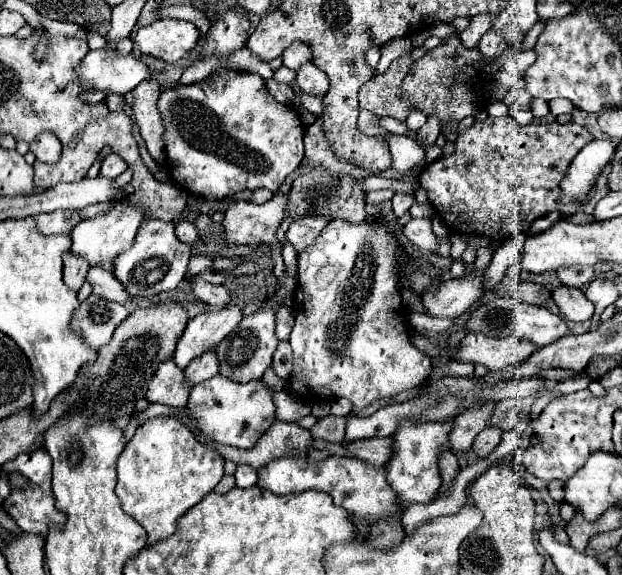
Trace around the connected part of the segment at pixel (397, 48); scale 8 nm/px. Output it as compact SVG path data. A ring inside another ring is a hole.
M408 37L394 39L394 41L390 41L388 45L384 45L384 47L382 47L380 63L378 63L378 67L374 69L374 73L376 73L376 75L378 75L378 73L382 73L382 71L392 63L392 59L400 57L400 55L402 55L402 53L406 53L406 51L412 51L412 41L410 41Z

